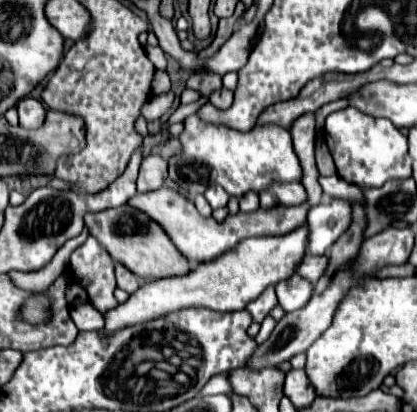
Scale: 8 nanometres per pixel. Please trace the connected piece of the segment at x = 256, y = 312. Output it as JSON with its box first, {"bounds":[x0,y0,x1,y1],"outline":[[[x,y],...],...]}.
{"bounds":[245,286,277,324],"outline":[[[269,286],[269,288],[259,296],[259,298],[251,300],[251,302],[247,304],[245,310],[249,310],[253,322],[261,324],[261,322],[265,320],[265,316],[271,312],[271,308],[273,308],[275,304],[277,304],[277,296],[275,296],[275,290]]]}

